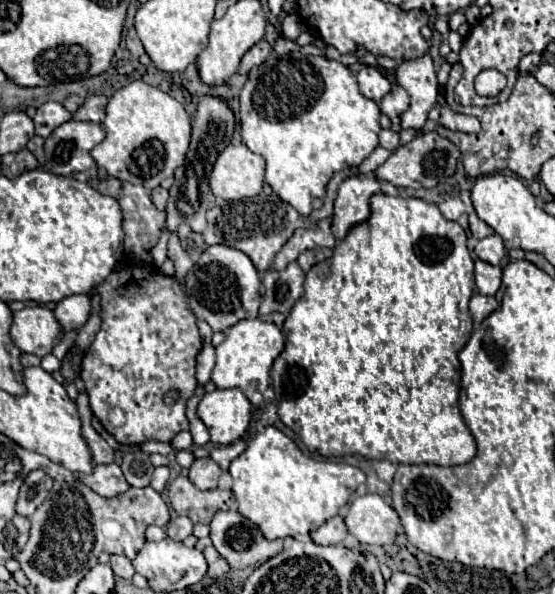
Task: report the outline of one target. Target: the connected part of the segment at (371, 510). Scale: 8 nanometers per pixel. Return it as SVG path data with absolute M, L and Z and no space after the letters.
M366 493L350 501L344 517L348 533L366 545L390 545L400 527L396 511L384 497Z

